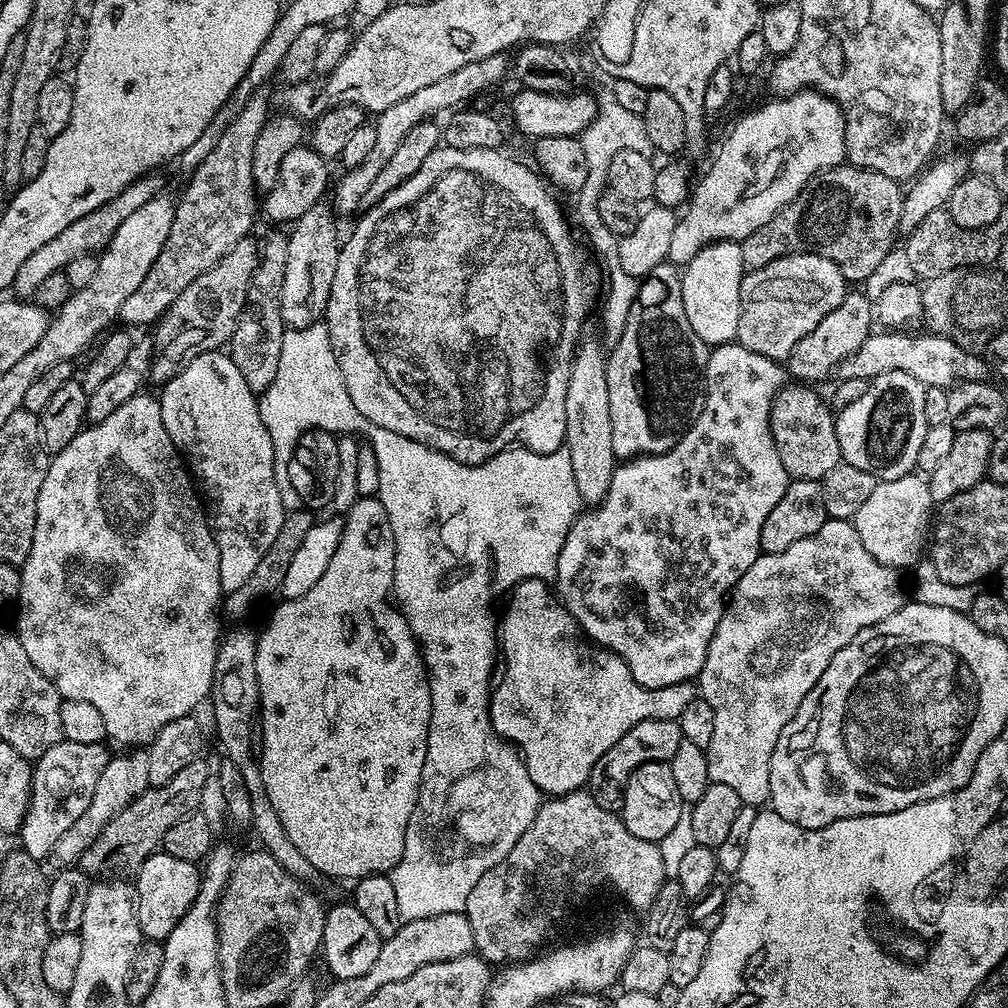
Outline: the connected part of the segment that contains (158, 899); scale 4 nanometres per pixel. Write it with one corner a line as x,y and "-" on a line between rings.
157,850
140,863
140,869
134,877
134,899
138,926
144,940
167,940
174,926
182,922
186,910
194,906
200,889
202,872
197,865
182,862
182,858
174,858
168,852

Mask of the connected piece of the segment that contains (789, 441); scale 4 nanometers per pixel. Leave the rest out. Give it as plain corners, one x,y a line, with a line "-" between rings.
792,382
777,392
770,410
770,430
778,458
793,480
823,480
834,466
842,463
836,433
836,417
829,401
815,392
815,387

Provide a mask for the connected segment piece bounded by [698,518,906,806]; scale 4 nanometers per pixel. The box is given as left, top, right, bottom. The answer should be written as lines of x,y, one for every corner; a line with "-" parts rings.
831,518
824,523
822,530
818,530
818,534
810,534
810,538
794,542
794,546
778,554
769,552
761,554
754,562
754,566
750,566
750,570
742,574
742,578
732,589
724,605
724,613
714,630
714,638
710,638
710,646
706,650
706,662
702,662
702,670
698,677
699,695
706,702
710,702
710,706
714,709
714,734
710,738
710,746
706,749
711,783
731,786
738,793
741,805
764,806
769,803
770,758
774,758
774,746
778,746
778,738
782,738
786,722
794,718
798,706
802,706
802,698
806,698
806,694
814,690
818,678
822,678
826,666
830,666
830,658
834,658
834,654
838,654
838,650
842,650
842,646
846,646
846,642
850,642
854,634
866,630
866,626
874,626
874,622
882,622
882,618
890,618
890,614
894,614
906,603
906,592
904,596
903,590
900,589
900,576
901,573
897,569
878,562
878,558
874,558
874,554
870,554
870,550
862,546
862,538
858,538
858,530
852,520

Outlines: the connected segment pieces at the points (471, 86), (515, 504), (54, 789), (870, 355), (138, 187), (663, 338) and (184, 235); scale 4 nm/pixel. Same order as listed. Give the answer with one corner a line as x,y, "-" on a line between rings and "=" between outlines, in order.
499,52
490,58
470,62
466,66
462,66
462,70
454,70
454,74
446,74
446,78
438,78
438,82
433,82
430,86
422,86
422,90
410,94
410,98
402,98
402,102
394,102
394,106
390,106
384,112
379,113
374,120
376,126
374,147
370,149
370,154
366,154
366,162
349,168
343,173
345,176
341,178
336,186
335,211
343,217
342,215
350,215
356,207
361,207
366,190
370,190
374,178
378,178
379,172
386,167
386,162
390,162
390,157
398,150
398,146
402,146
403,139
406,138
406,134
410,134
410,130
414,126
418,126
423,120
436,118
439,112
448,114
461,106
467,105
479,94
494,89
492,87
507,72
509,75
509,57
505,53
=
316,321
308,327
285,331
282,352
279,354
278,373
275,374
275,378
267,390
259,397
259,402
262,422
267,428
271,445
274,447
274,478
282,497
282,506
287,513
297,512
303,507
298,490
291,485
289,476
290,459
293,458
294,450
297,448
297,442
300,441
302,434
310,431
331,432
338,436
355,434
357,437
363,438
366,444
366,439
368,439
368,444
372,447
372,456
376,459
377,490
375,489
375,491
378,493
382,506
386,506
386,518
390,518
390,530
394,530
394,542
396,543
394,570
392,571
392,596
396,607
406,618
416,643
420,646
424,657
424,667
428,669
428,685
432,703
428,741
426,742
426,762
422,766
420,793
416,799
410,822
406,826
406,842
402,850
402,858
392,867
390,875
394,882
394,894
398,898
401,921
407,922
418,918
434,918
438,914
463,912
466,898
470,898
470,890
474,890
478,878
482,878
482,874
486,874
486,870
490,870
495,864
500,864
506,858
506,854
510,854
510,850
514,850
514,842
518,842
518,838
522,838
522,834
526,834
526,826
530,826
530,822
534,822
542,803
542,794
538,790
538,786
534,786
524,765
523,756
511,744
497,736
490,722
488,701
494,687
492,667
495,664
497,667
498,664
498,628
494,620
492,624
492,616
488,613
488,607
500,595
503,597
505,594
511,593
512,589
523,580
548,582
555,577
562,542
566,542
566,534
570,534
572,523
582,511
578,486
574,482
574,470
570,466
570,454
565,447
558,449
557,452
531,452
528,448
513,446
504,449
496,456
491,456
489,460
481,464
463,464
422,442
402,438
402,434
394,434
394,430
382,430
378,425
371,424
364,415
358,412
354,402
351,402
349,390
346,389
346,382
342,377
341,367
338,360
334,358
328,327
321,321
=
62,739
36,759
32,770
30,802
18,833
19,847
30,854
30,858
47,861
54,850
54,842
58,842
58,838
62,838
62,834
66,834
70,825
86,811
98,777
110,759
108,747
107,743
87,744
=
904,330
873,331
872,335
866,338
866,342
862,342
858,350
854,350
854,354
850,354
841,362
838,369
839,379
862,378
870,382
882,374
901,372
910,374
910,378
918,378
918,382
925,388
938,386
949,389
954,384
967,380
982,380
989,375
983,358
967,352
959,344
959,339
936,330
928,331
932,332
920,332
917,336
908,336
912,334
=
156,174
141,177
136,183
121,192
112,203
103,204
98,210
68,223
66,230
62,230
62,234
58,234
58,238
50,238
50,242
46,242
46,246
34,250
34,254
30,254
30,258
26,258
26,262
22,262
22,267
18,270
12,283
11,291
23,301
31,301
35,297
38,285
48,275
63,270
74,258
85,254
96,254
107,248
112,240
112,235
118,230
118,226
122,226
122,222
126,218
130,218
130,214
134,214
134,210
138,210
138,206
161,195
162,188
160,188
158,177
159,175
=
665,262
654,266
650,274
639,281
636,290
636,301
630,306
630,314
626,318
626,326
622,330
622,338
618,338
616,347
611,349
606,363
606,386
610,386
610,427
614,430
614,454
617,461
623,462
638,456
657,456
663,452
668,452
684,437
684,432
698,418
698,414
704,405
704,367
708,365
709,345
694,334
694,329
690,327
690,322
686,318
686,306
682,306
682,290
680,289
681,273
677,265
=
264,90
253,92
248,97
248,101
240,108
239,114
233,118
232,123
226,126
226,130
220,141
214,146
214,150
210,150
210,154
206,154
206,158
197,168
191,169
189,176
192,177
188,180
188,189
185,190
184,197
179,197
176,205
176,220
172,224
170,238
166,242
162,254
158,254
154,266
150,266
150,274
146,274
142,286
138,286
138,290
134,294
130,294
130,298
126,298
126,302
122,306
120,316
126,323
155,325
164,315
165,310
174,302
174,298
178,298
178,294
182,294
182,290
186,290
186,286
190,286
190,282
194,282
194,278
198,278
198,274
213,268
223,258
224,253
229,252
239,240
245,239
251,233
248,231
251,230
252,223
256,220
256,208
258,212
258,200
255,200
258,193
252,169
254,142
258,142
258,134
263,130
264,123
269,116
267,94
264,93

